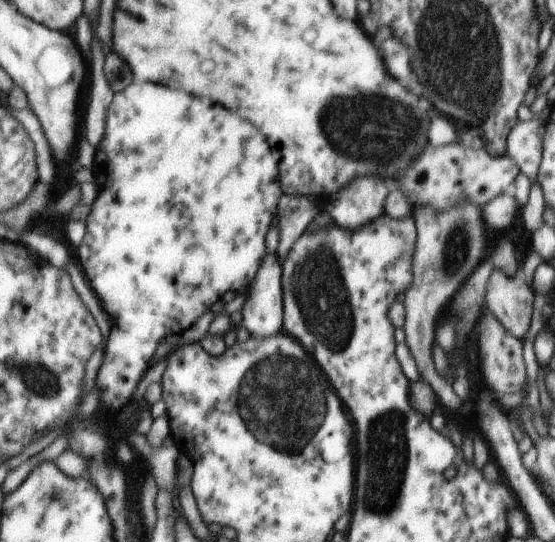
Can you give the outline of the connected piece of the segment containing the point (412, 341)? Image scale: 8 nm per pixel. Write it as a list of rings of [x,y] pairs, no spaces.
[[[459,201],[444,212],[437,212],[431,206],[421,206],[413,211],[412,218],[416,224],[416,249],[412,259],[413,285],[405,290],[402,301],[404,342],[413,358],[418,377],[432,387],[441,410],[455,413],[461,407],[462,400],[453,395],[451,381],[443,379],[433,369],[430,347],[435,342],[435,313],[439,311],[439,305],[445,305],[451,299],[461,281],[467,281],[467,277],[473,273],[473,267],[483,257],[483,219],[479,219],[479,211],[467,201]]]

